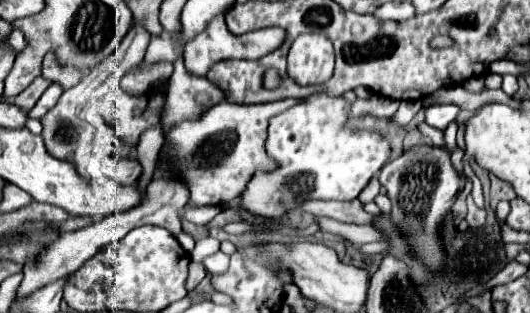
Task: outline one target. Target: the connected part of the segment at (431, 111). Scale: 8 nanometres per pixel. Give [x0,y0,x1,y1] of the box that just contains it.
[425,105,459,129]

